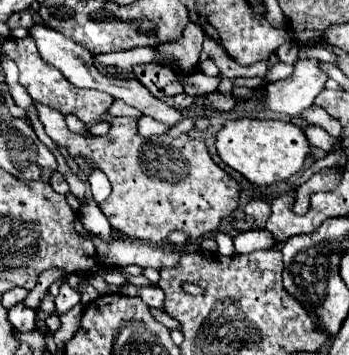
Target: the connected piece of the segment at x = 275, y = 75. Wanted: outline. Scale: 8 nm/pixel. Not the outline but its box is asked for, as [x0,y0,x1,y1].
[255,62,293,91]

